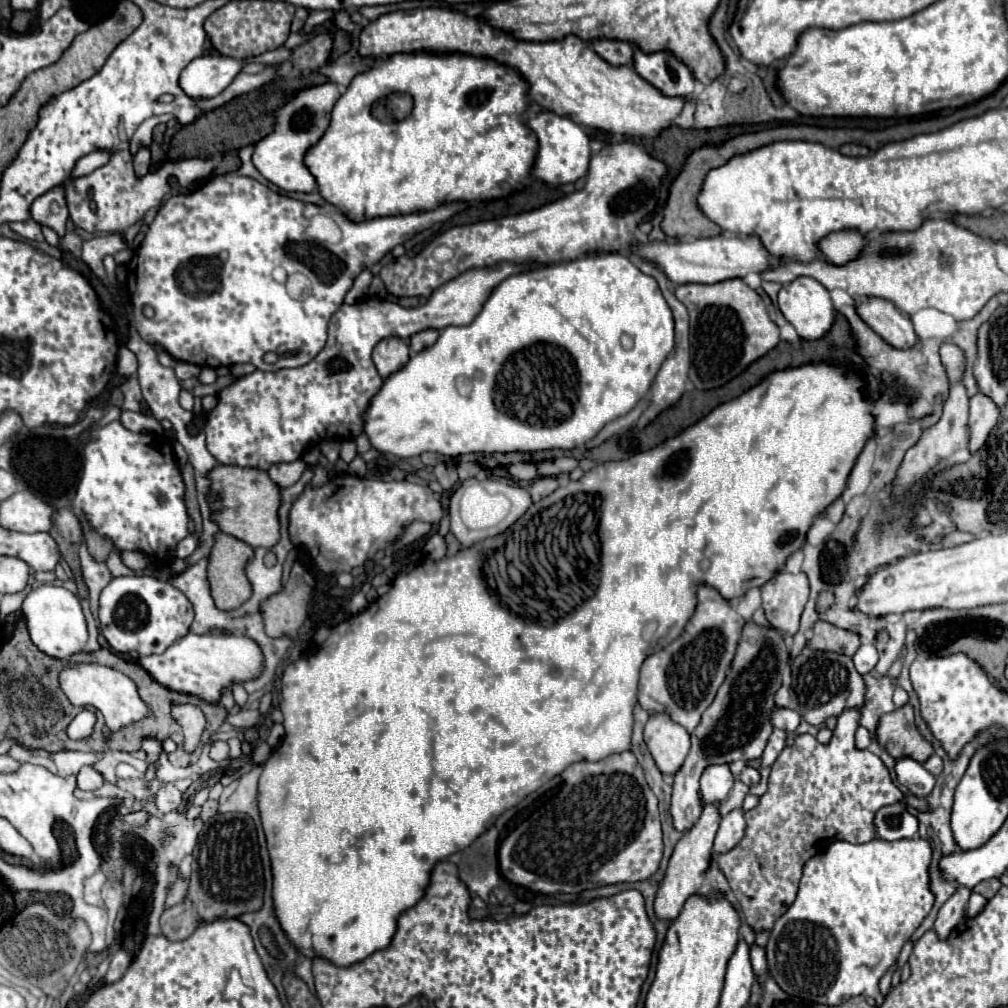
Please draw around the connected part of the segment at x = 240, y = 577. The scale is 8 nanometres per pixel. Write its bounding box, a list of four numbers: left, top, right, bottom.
[208,533,254,611]

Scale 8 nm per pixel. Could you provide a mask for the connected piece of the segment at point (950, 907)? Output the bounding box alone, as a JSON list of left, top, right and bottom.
[934,887,970,939]

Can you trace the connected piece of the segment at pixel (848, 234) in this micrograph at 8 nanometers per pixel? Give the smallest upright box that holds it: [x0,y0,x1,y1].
[818,231,866,265]

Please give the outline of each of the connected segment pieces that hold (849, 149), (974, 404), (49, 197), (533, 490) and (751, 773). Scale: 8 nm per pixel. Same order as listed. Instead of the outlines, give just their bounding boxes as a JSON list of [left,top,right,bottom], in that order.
[[840,143,870,157],[970,393,1000,451],[30,185,68,237],[530,477,558,501],[740,767,760,787]]

